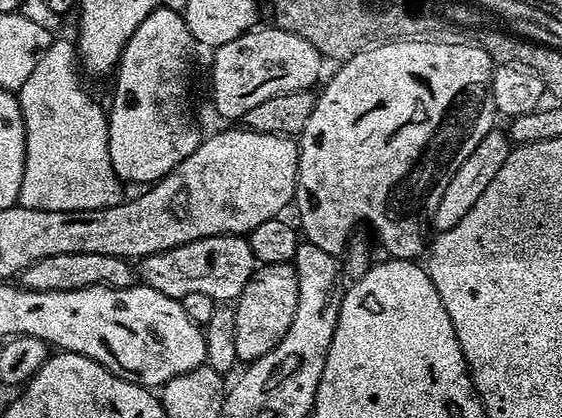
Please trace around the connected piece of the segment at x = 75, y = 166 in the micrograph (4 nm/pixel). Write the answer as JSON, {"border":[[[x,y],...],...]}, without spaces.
{"border":[[[55,37],[50,47],[40,56],[40,64],[32,68],[28,80],[16,91],[20,112],[26,133],[26,159],[24,160],[24,180],[20,184],[17,205],[37,210],[99,210],[115,206],[123,201],[124,183],[118,171],[112,168],[108,152],[108,114],[94,103],[94,98],[82,87],[78,79],[79,67],[76,63],[80,55],[75,43],[66,38]]]}

